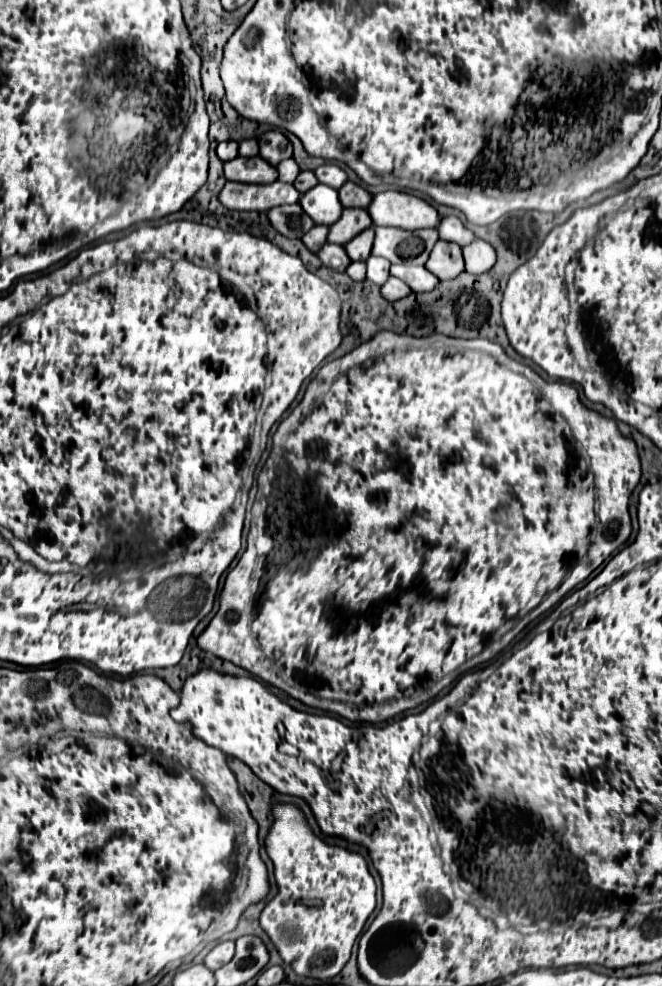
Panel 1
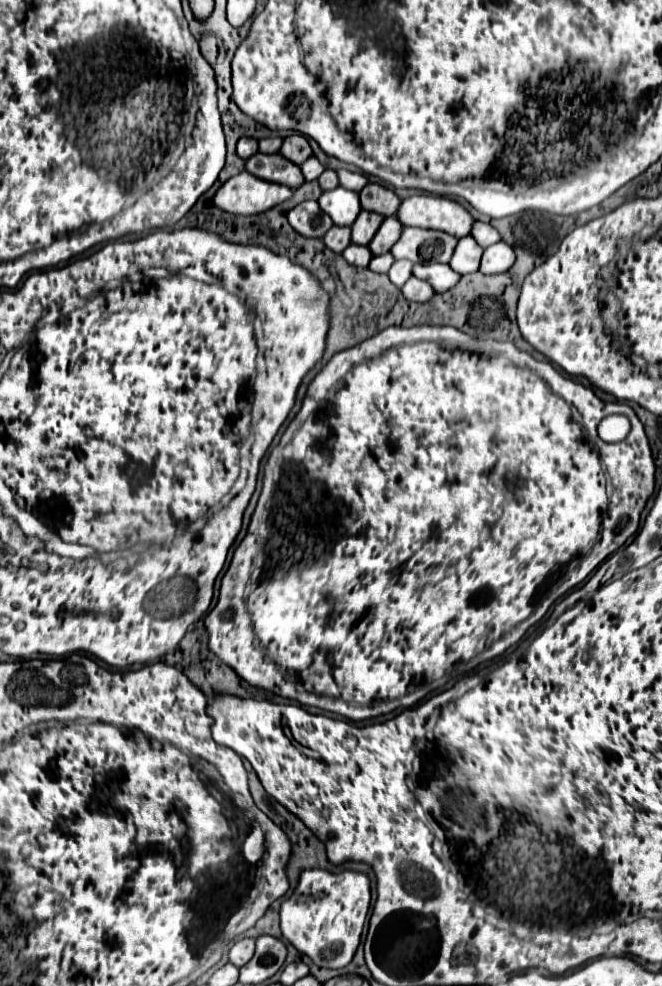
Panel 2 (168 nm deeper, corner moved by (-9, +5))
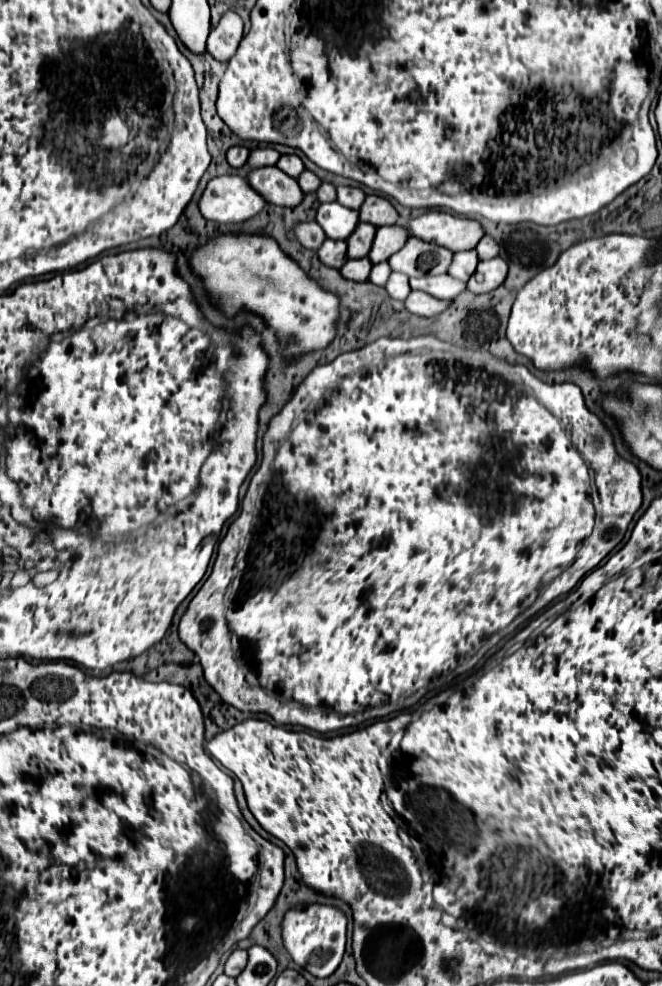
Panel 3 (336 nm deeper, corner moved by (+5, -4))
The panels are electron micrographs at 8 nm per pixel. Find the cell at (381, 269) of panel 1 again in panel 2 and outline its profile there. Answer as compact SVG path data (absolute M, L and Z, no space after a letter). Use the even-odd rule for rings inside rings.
M395 260L395 264L389 270L389 278L395 286L403 286L413 276L413 262L409 260Z

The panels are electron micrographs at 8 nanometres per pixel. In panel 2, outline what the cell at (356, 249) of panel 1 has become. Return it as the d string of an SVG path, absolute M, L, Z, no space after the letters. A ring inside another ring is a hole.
M397 216L385 218L383 224L381 224L381 228L377 230L375 238L371 240L371 246L369 246L371 252L373 252L375 256L389 252L389 250L393 248L393 244L401 238L401 232L403 232L403 224L399 222Z

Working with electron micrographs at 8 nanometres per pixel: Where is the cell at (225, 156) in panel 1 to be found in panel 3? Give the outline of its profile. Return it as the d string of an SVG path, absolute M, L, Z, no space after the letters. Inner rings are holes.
M231 147L227 151L227 161L231 167L243 167L247 163L247 157L249 157L247 147Z

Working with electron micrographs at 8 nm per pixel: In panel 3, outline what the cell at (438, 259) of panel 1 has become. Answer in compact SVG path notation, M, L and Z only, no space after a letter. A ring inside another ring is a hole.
M473 249L459 251L459 253L453 255L453 263L449 265L449 271L447 273L451 277L467 283L467 279L473 275L475 267L477 267L477 253Z

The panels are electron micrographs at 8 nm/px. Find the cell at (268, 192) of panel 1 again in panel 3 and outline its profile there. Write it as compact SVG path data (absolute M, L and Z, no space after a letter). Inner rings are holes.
M239 175L215 177L199 201L201 215L215 223L241 223L255 217L267 201Z

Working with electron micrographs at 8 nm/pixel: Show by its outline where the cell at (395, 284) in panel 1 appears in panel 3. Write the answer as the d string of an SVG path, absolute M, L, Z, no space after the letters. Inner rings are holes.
M411 291L409 297L405 299L405 309L419 317L433 317L441 313L445 307L449 307L449 301L435 299L423 291Z

